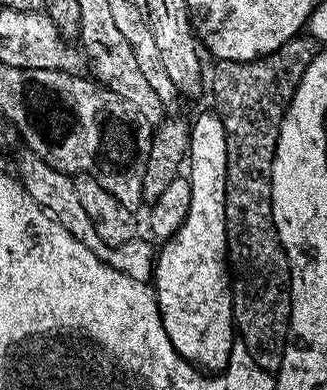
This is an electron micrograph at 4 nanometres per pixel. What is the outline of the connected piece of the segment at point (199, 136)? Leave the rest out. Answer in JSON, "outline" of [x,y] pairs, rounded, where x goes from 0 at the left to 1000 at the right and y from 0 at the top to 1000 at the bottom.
{"outline":[[[639,285],[590,303],[581,321],[575,454],[584,472],[584,528],[544,595],[511,613],[480,649],[465,736],[483,759],[495,833],[526,887],[609,946],[667,959],[703,923],[703,903],[722,879],[722,844],[709,708],[697,695],[691,644],[691,346],[685,313],[673,313],[664,285]]]}

